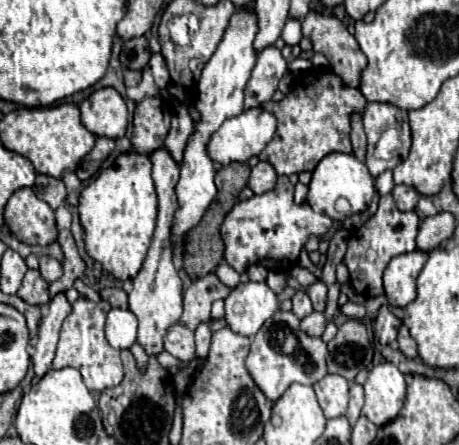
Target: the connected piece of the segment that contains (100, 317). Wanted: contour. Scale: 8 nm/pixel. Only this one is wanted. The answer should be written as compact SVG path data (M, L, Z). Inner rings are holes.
M80 296L72 304L72 312L62 324L58 350L56 350L56 356L54 356L54 368L72 366L72 368L80 370L84 384L90 392L102 392L106 388L112 388L112 386L120 384L120 380L124 376L120 352L114 350L104 336L104 324L106 324L108 310L110 310L110 304L106 300L92 302L84 296Z

